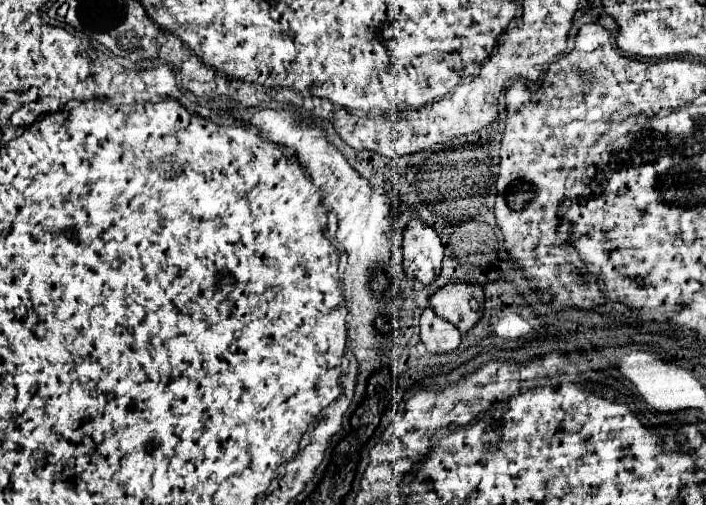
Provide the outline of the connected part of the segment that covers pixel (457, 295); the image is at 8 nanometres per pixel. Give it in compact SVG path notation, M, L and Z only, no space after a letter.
M448 283L430 297L430 307L460 333L468 333L484 313L484 291L480 285Z

